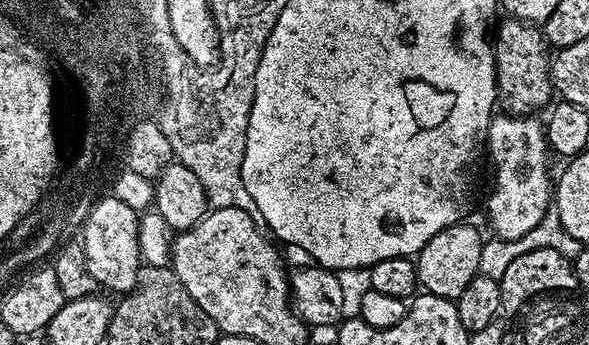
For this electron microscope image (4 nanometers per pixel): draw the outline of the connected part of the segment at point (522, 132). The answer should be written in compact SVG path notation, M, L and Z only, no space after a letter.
M496 115L488 125L486 153L488 149L492 165L496 168L496 186L488 197L488 221L496 232L493 234L502 241L517 241L522 239L522 235L534 231L534 227L538 227L549 213L554 201L554 181L551 176L548 178L548 139L544 135L543 124L536 120L532 115Z

